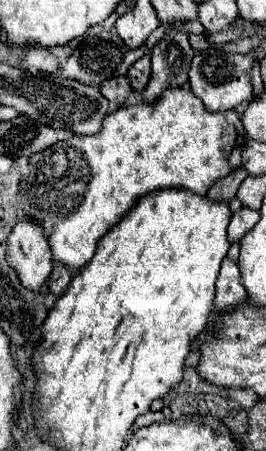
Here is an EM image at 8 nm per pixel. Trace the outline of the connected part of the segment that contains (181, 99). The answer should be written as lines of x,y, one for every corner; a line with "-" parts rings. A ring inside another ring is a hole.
180,87
180,89
168,89
156,103
138,103
138,105
124,105
120,107
118,111
110,113
106,119
104,119
104,125
102,125
102,131
96,133
96,135
74,135
70,137
68,141
62,141
58,145
52,145
48,147
46,151
40,151
40,153
34,153
30,155
30,173
28,173
28,179
26,179
26,187
24,189
24,179
20,183
20,203
22,203
22,213
26,219
34,219
34,223
42,225
44,229
44,235
48,237
48,243
50,243
50,249
52,249
52,259
66,265
72,273
78,273
96,253
96,245
98,241
114,227
114,223
120,223
122,221
122,215
126,215
136,203
140,197
152,193
152,191
158,191
158,189
188,189
196,195
206,195
208,189
222,177
226,177
230,171
234,171
236,167
240,167
240,153
242,153
242,147
244,147
244,139
246,139
246,133
244,133
244,127
240,123
240,117
234,113
234,111
226,111
226,113
210,113
206,111
206,107
202,107
202,101
190,91
190,87

